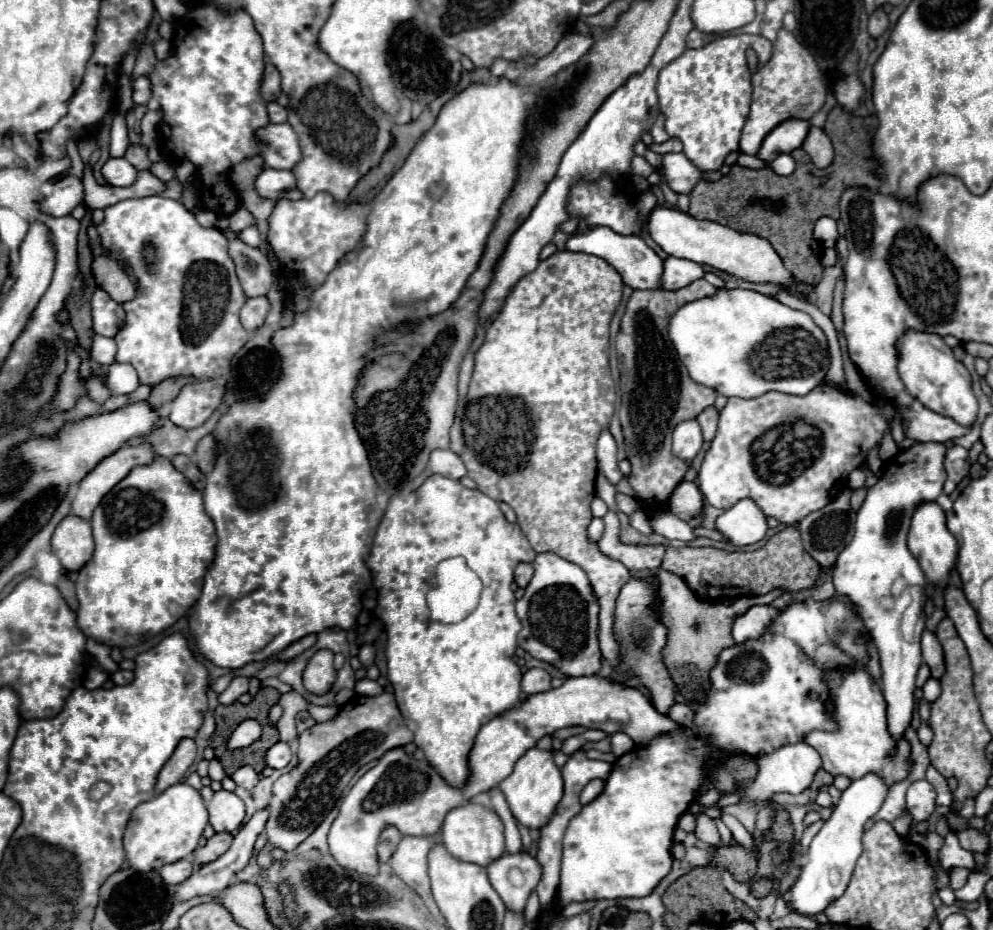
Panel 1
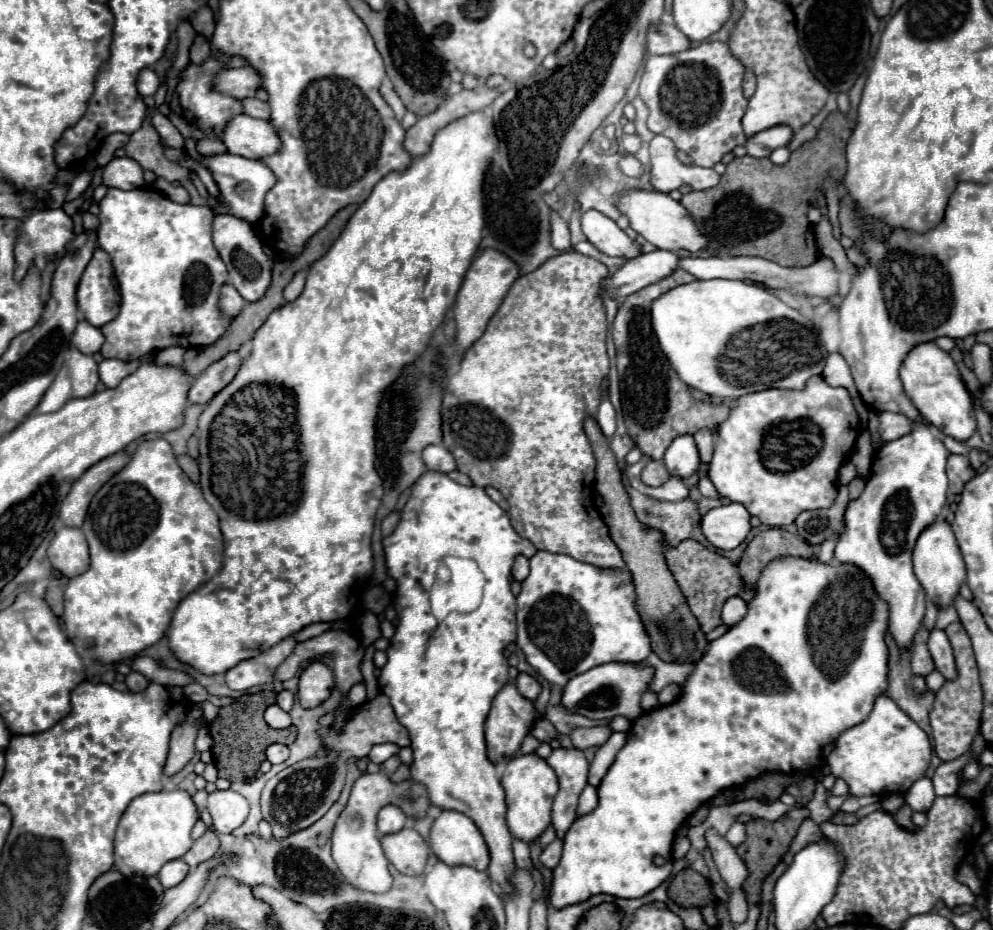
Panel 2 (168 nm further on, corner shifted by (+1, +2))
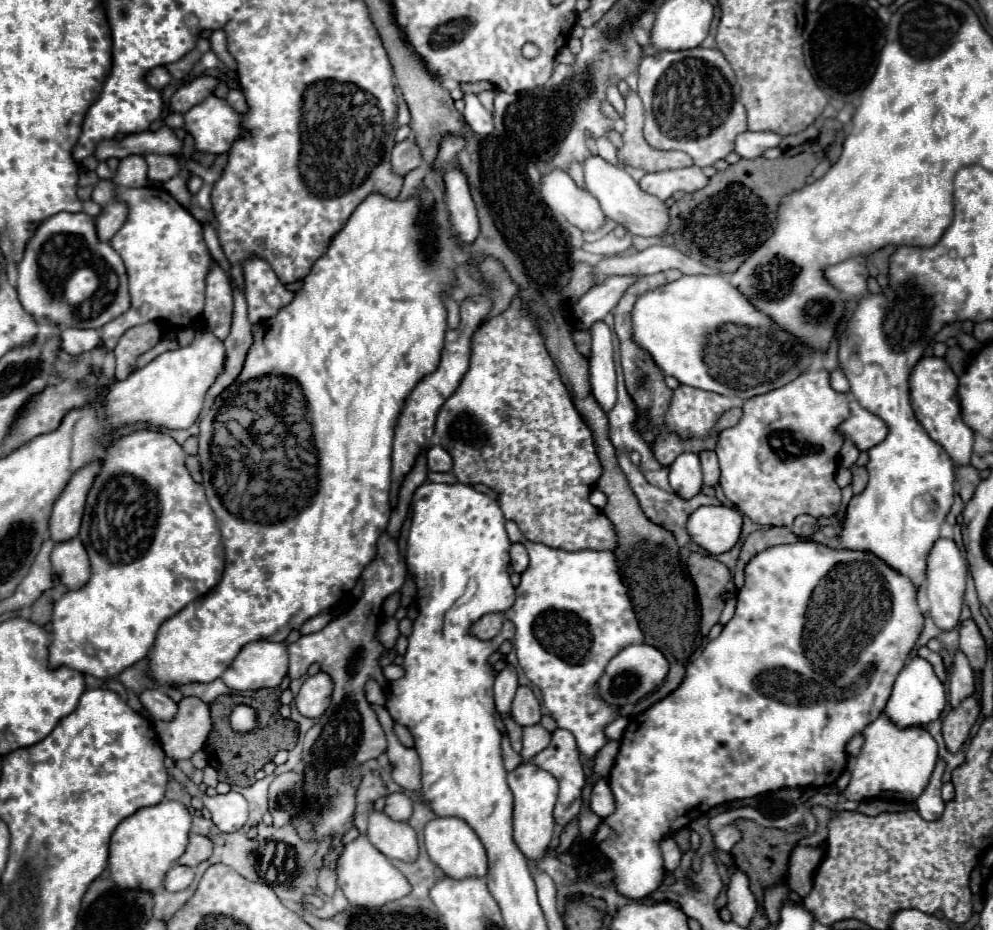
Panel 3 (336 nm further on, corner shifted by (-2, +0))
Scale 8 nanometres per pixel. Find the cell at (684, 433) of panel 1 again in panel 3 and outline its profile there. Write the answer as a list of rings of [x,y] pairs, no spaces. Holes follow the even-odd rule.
[[[683,452],[669,466],[669,484],[681,498],[691,498],[701,490],[701,462],[693,452]]]

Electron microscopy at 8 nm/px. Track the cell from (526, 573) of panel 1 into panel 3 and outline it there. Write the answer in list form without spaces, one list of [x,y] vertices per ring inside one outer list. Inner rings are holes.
[[[513,544],[511,546],[511,566],[517,574],[523,574],[529,566],[529,556],[527,556],[527,550],[523,544]]]

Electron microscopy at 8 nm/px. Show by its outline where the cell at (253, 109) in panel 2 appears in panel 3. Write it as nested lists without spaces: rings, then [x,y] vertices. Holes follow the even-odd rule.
[[[229,90],[229,94],[227,94],[227,102],[229,102],[229,104],[231,104],[231,108],[235,108],[239,114],[249,112],[247,100],[245,100],[245,96],[243,96],[243,92],[241,92],[241,90]]]

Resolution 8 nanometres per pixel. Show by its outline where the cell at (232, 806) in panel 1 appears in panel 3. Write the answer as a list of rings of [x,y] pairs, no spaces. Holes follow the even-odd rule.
[[[239,792],[217,794],[213,798],[203,796],[205,808],[211,812],[211,820],[221,832],[237,832],[247,822],[249,806]]]

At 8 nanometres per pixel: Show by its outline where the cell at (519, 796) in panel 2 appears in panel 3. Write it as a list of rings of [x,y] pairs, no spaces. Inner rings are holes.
[[[533,762],[519,764],[515,770],[507,774],[509,788],[515,796],[515,812],[513,812],[513,836],[519,846],[519,850],[529,858],[529,860],[539,860],[545,856],[545,850],[551,842],[553,836],[553,806],[557,800],[557,780],[553,774],[547,770],[535,766]]]

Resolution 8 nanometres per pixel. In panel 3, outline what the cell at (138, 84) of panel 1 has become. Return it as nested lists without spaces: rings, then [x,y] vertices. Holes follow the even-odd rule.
[[[163,66],[153,68],[153,70],[147,74],[147,82],[149,82],[155,90],[163,90],[163,88],[169,84],[169,80],[171,80],[171,76],[169,76],[169,72],[167,72]]]

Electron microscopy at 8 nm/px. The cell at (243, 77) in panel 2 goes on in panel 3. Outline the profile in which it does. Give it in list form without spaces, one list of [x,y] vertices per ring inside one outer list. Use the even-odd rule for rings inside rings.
[[[199,76],[193,82],[181,86],[173,96],[171,96],[171,110],[173,112],[189,112],[193,106],[201,104],[207,96],[213,94],[217,88],[217,78],[211,76]]]

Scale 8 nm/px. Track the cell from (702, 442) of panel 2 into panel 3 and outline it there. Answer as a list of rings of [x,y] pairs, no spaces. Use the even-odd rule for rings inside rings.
[[[701,450],[699,458],[701,458],[701,466],[703,466],[703,484],[705,486],[715,486],[719,482],[717,454],[713,450]]]

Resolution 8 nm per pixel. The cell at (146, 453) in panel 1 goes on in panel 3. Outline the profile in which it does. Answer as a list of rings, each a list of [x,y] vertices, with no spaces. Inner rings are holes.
[[[93,462],[85,468],[81,468],[69,480],[67,488],[61,492],[59,500],[55,502],[53,514],[51,514],[51,538],[55,542],[71,540],[79,534],[85,500],[87,500],[87,494],[91,490],[97,474],[101,472],[101,466],[103,466],[101,462]]]

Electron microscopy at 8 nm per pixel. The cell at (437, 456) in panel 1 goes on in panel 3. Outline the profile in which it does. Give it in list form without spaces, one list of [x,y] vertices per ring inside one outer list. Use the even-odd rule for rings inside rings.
[[[431,446],[427,450],[427,466],[431,472],[451,472],[453,460],[441,446]]]

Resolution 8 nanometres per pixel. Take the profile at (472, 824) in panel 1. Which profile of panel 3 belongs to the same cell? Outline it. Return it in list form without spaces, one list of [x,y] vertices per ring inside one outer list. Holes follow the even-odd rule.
[[[435,818],[425,826],[425,846],[429,858],[447,874],[455,878],[463,876],[479,876],[483,878],[487,874],[487,854],[479,840],[479,836],[473,832],[473,828],[461,820],[461,818]]]

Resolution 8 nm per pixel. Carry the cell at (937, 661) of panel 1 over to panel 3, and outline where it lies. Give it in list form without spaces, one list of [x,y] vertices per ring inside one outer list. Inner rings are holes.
[[[955,652],[953,656],[953,668],[949,674],[949,702],[953,708],[961,704],[963,698],[973,694],[975,690],[975,680],[973,680],[973,670],[969,666],[967,656],[963,652]]]

